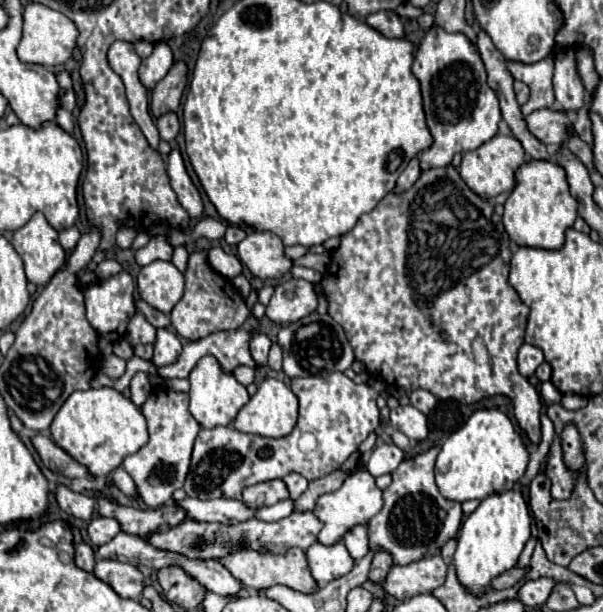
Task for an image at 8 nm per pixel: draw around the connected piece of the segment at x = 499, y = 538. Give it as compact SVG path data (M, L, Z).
M505 490L499 494L489 494L479 502L473 514L465 518L457 534L457 550L453 556L453 564L457 568L459 582L469 588L473 594L481 594L489 588L489 580L499 576L501 572L513 568L517 558L531 538L531 516L527 502L521 496L521 490Z

